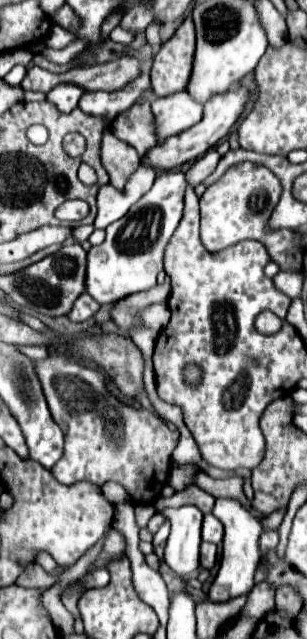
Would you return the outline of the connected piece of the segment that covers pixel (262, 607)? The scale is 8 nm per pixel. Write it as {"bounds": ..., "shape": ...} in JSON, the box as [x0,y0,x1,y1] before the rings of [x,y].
{"bounds":[242,582,274,618],"shape":[[[262,582],[258,586],[252,588],[252,592],[248,594],[248,602],[242,608],[244,616],[254,616],[254,618],[264,618],[264,614],[268,614],[274,608],[274,586],[270,586],[268,582]]]}

